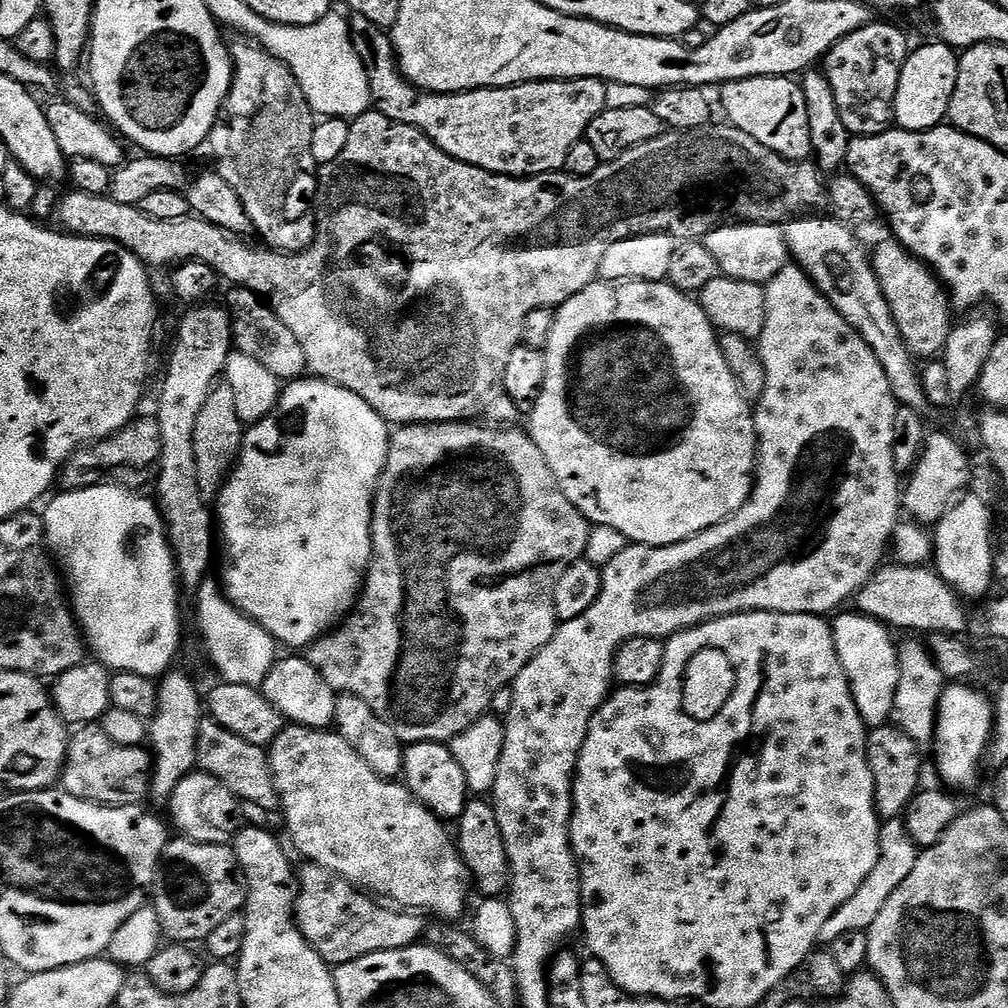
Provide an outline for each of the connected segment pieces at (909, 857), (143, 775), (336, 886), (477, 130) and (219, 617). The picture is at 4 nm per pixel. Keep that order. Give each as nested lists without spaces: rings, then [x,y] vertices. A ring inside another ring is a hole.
[[[899,819],[887,821],[880,830],[878,866],[874,866],[874,870],[870,870],[870,878],[866,878],[866,882],[862,882],[862,886],[858,886],[854,898],[847,900],[832,915],[830,922],[826,922],[826,926],[822,926],[820,940],[830,946],[838,938],[851,932],[867,932],[874,922],[874,918],[878,918],[878,914],[882,914],[882,906],[886,906],[886,902],[890,902],[890,894],[894,894],[894,890],[898,890],[898,886],[902,886],[902,882],[906,882],[906,878],[910,878],[910,870],[914,870],[917,855],[916,843],[908,836],[908,831],[904,829],[903,823]]]
[[[80,726],[71,733],[68,757],[64,759],[59,783],[63,791],[74,798],[82,798],[92,804],[107,804],[109,808],[143,805],[144,799],[149,799],[152,786],[152,758],[143,747],[118,746],[110,742],[103,727]]]
[[[305,863],[303,867],[298,872],[296,925],[306,942],[310,942],[310,946],[314,946],[316,953],[330,966],[354,962],[366,954],[408,948],[425,935],[423,915],[385,906],[346,878],[326,870],[326,866]]]
[[[355,14],[347,21],[354,54],[366,70],[375,111],[414,126],[446,154],[495,176],[523,178],[561,171],[574,142],[587,137],[590,122],[608,107],[608,84],[594,78],[531,80],[509,88],[469,92],[422,92],[400,73],[391,35],[385,29]]]
[[[209,578],[201,582],[194,593],[194,599],[196,599],[196,624],[200,627],[201,638],[204,639],[208,660],[216,667],[219,679],[226,684],[260,688],[266,674],[270,674],[270,670],[277,662],[278,641],[228,599],[219,579]]]

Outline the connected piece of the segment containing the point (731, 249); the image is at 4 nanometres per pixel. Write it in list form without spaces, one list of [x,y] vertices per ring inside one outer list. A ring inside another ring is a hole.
[[[747,222],[721,224],[720,227],[715,228],[709,236],[704,237],[702,243],[710,250],[714,262],[718,262],[718,266],[723,275],[736,278],[742,282],[754,282],[755,284],[767,285],[768,281],[773,280],[790,260],[788,247],[784,241],[783,227],[775,224],[750,224]]]

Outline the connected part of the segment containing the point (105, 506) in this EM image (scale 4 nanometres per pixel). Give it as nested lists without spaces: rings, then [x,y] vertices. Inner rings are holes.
[[[99,484],[77,492],[61,491],[59,495],[53,495],[47,501],[48,509],[43,509],[44,539],[62,569],[72,611],[87,647],[96,651],[95,659],[109,670],[153,678],[163,676],[175,665],[172,663],[180,648],[182,589],[159,507],[149,497],[148,501],[147,495],[127,492],[113,484]]]

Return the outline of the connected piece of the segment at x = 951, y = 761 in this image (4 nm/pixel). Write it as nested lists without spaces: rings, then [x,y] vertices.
[[[952,682],[947,685],[940,699],[940,710],[936,713],[936,734],[934,749],[936,748],[936,772],[945,780],[943,783],[949,789],[972,788],[980,780],[980,763],[985,763],[990,752],[992,742],[992,727],[996,725],[996,709],[991,695],[971,688],[968,682]]]

